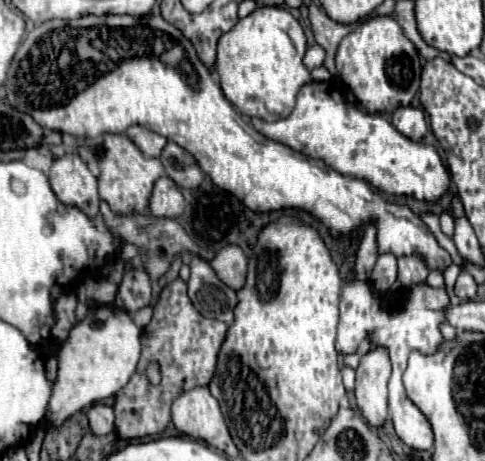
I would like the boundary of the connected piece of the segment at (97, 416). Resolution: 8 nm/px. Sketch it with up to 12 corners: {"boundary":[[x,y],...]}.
{"boundary":[[106,404],[88,408],[94,436],[114,430],[114,412]]}

